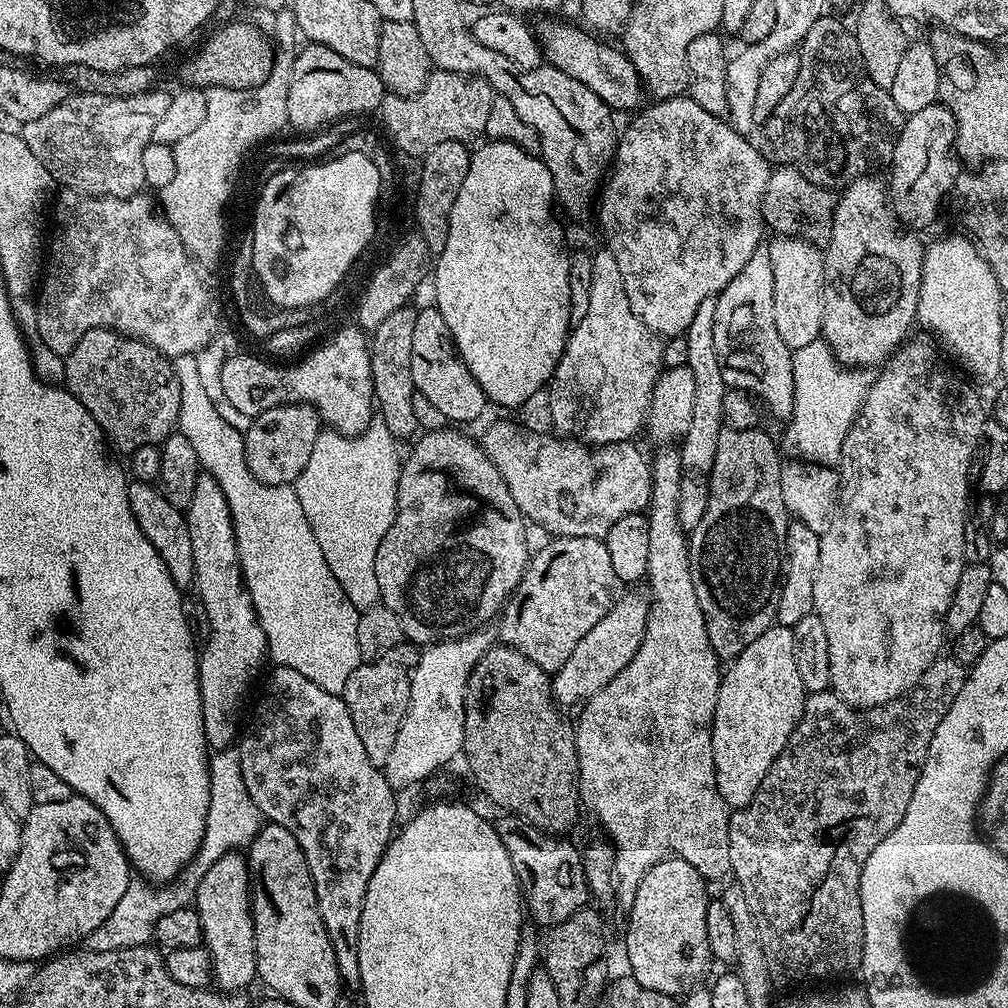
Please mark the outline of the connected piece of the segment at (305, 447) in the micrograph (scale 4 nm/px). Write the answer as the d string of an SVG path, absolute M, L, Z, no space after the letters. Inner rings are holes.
M283 404L266 410L255 417L244 432L244 453L250 474L254 474L258 482L270 486L295 485L302 470L306 470L306 462L310 462L310 453L321 431L320 416L309 404Z

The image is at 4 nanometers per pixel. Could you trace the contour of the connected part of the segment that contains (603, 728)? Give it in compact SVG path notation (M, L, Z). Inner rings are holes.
M664 446L655 457L651 457L652 465L652 501L648 503L646 515L650 526L650 551L648 553L647 587L650 589L650 603L648 605L648 625L646 634L642 638L642 646L638 646L638 654L630 658L625 668L606 685L599 688L594 695L588 697L586 703L579 709L580 721L575 721L576 749L578 750L578 770L580 771L580 799L583 807L588 808L600 819L602 827L608 831L607 839L614 849L614 900L621 904L624 910L634 906L634 894L638 894L638 886L642 878L658 862L663 860L678 859L690 862L698 874L702 874L705 881L720 880L732 871L730 862L730 830L728 818L730 809L725 804L722 794L718 794L718 782L714 770L714 754L712 753L712 719L714 718L714 706L718 702L718 690L722 675L722 664L716 651L710 646L706 634L706 622L702 614L702 606L698 606L698 594L694 594L694 578L690 578L690 562L688 561L688 536L684 527L678 522L678 498L682 486L682 478L686 475L686 469L680 457L679 447Z

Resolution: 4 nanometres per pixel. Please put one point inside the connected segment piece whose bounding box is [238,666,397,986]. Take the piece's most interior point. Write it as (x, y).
(305, 768)

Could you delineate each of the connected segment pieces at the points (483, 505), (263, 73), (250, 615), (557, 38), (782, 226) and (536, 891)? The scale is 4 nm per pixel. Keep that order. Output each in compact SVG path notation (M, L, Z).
M449 426L437 432L424 432L415 441L417 444L413 446L412 453L406 456L400 470L396 495L396 517L390 530L386 530L386 538L382 538L382 546L378 546L378 554L374 558L374 574L378 574L380 599L390 610L394 610L394 614L398 614L398 622L402 622L405 637L417 646L437 644L440 640L453 640L470 634L476 628L485 627L503 609L508 597L515 592L520 579L524 577L524 571L528 569L530 559L528 532L524 529L526 521L520 515L518 502L514 502L514 494L510 494L510 486L506 486L498 466L494 466L494 462L490 462L490 458L479 443L475 439L471 440L464 432L467 431Z
M228 22L228 25L225 28L220 29L218 32L214 33L212 37L209 38L208 41L205 42L204 45L201 46L200 49L197 50L196 53L193 54L192 57L189 58L188 61L184 64L184 81L185 85L194 87L194 88L204 88L207 86L208 88L254 88L257 84L261 84L262 82L266 82L266 78L272 73L272 61L274 59L274 44L271 39L268 40L263 36L262 33L259 32L258 29L255 28L252 24L232 24L236 22Z
M201 474L194 486L194 498L186 509L190 530L190 550L194 550L195 591L200 591L208 632L212 637L202 644L200 661L200 697L202 722L209 749L231 748L237 743L240 707L268 656L266 634L258 622L244 576L240 573L238 546L226 494L214 477Z
M556 18L541 19L544 21L542 21L540 25L537 23L534 28L540 42L543 59L547 61L551 67L570 74L570 78L578 78L578 82L582 82L582 86L594 90L594 94L598 94L598 98L602 98L602 102L606 102L609 108L615 110L617 113L628 111L628 113L631 113L645 103L646 89L644 83L640 81L638 70L634 70L634 62L630 62L630 58L623 50L619 47L611 48L608 44L599 44L599 42L596 41L599 39L583 27L580 27L581 29L575 28L574 25L567 24L564 20L552 19Z
M776 166L768 173L764 195L764 222L776 236L797 236L817 246L827 245L832 233L837 193L806 178L797 168Z
M504 814L501 817L501 820L495 821L496 833L498 838L502 838L502 846L506 846L506 854L510 854L510 862L514 862L527 915L531 919L533 916L537 925L551 926L566 922L570 914L585 907L590 900L581 849L576 849L568 838L549 835L534 827L522 816Z

